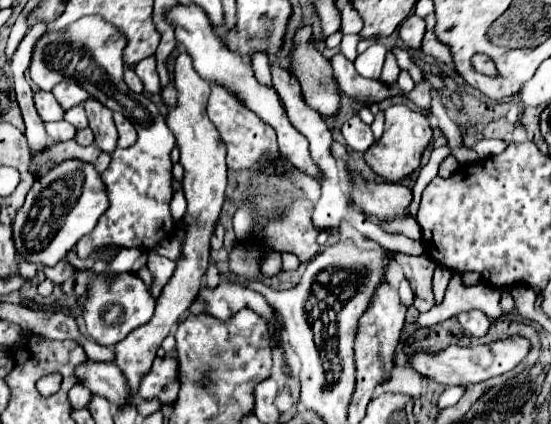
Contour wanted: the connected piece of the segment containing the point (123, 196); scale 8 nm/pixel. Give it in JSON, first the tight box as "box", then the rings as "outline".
{"box":[29,16,175,260],"outline":[[[89,16],[77,20],[69,30],[45,34],[33,50],[33,62],[29,68],[31,80],[41,90],[51,90],[63,80],[75,82],[109,110],[125,114],[139,134],[133,146],[113,152],[109,168],[101,174],[105,186],[109,186],[109,210],[105,212],[105,218],[101,218],[101,222],[77,242],[75,250],[81,260],[87,260],[93,248],[107,244],[153,250],[175,230],[175,220],[169,210],[173,200],[173,162],[169,154],[175,146],[175,136],[167,128],[161,110],[153,102],[143,102],[141,96],[127,88],[123,80],[123,48],[125,38],[117,34],[115,26],[109,26],[103,18]]]}

